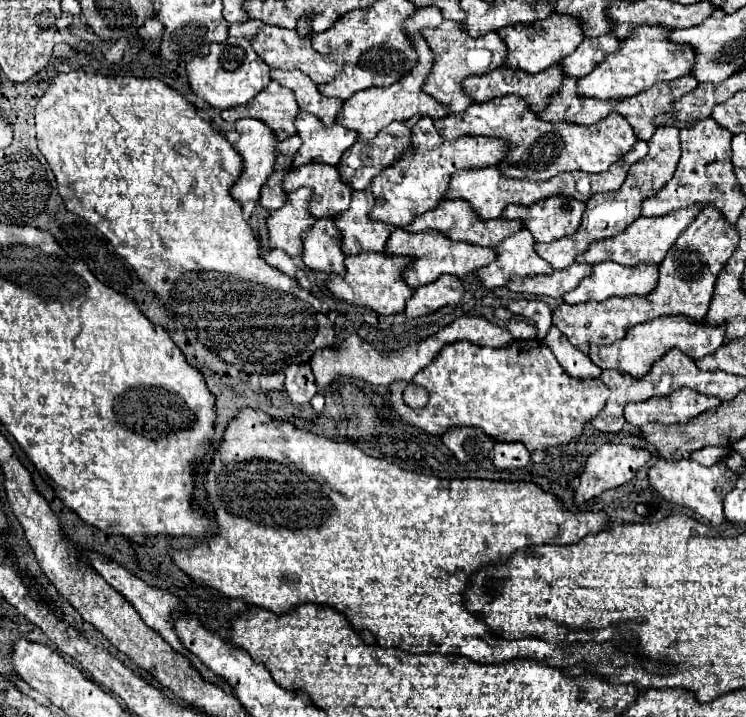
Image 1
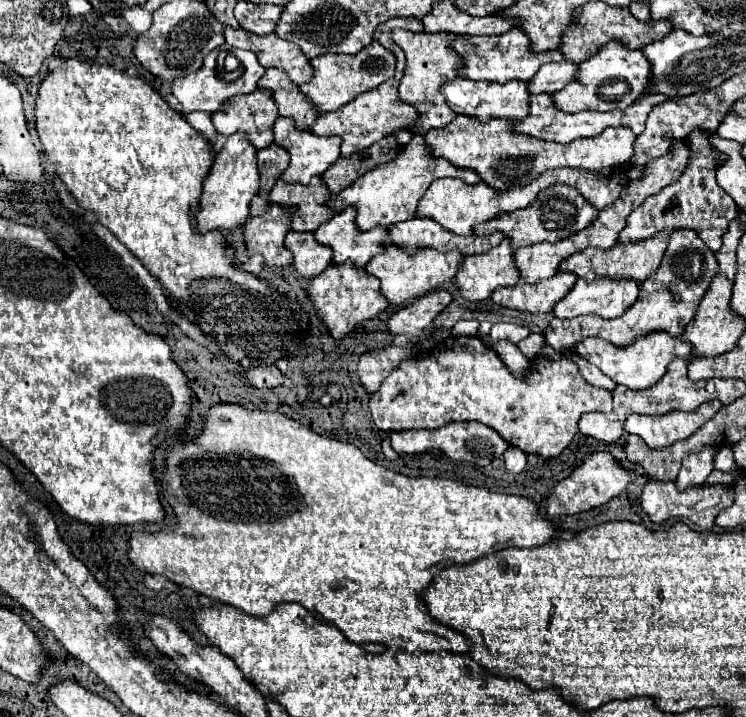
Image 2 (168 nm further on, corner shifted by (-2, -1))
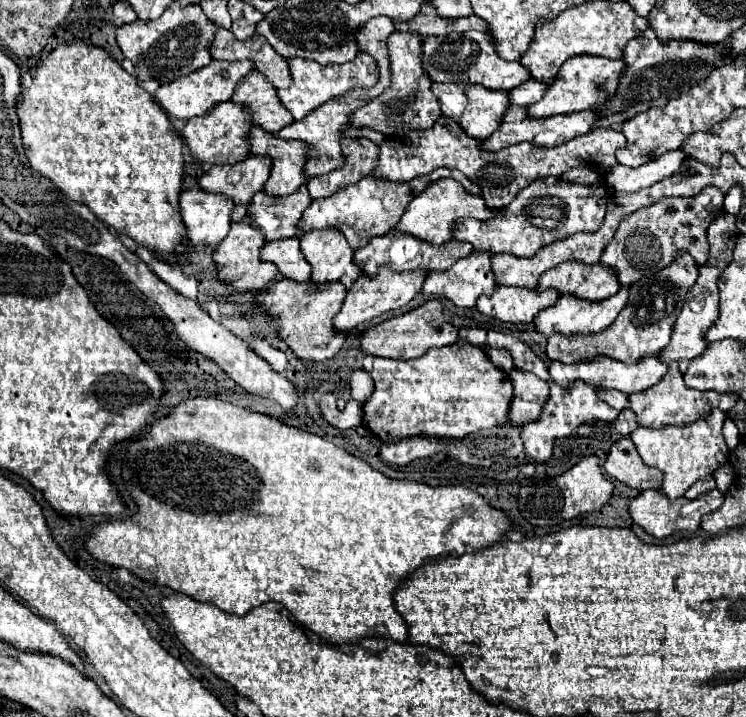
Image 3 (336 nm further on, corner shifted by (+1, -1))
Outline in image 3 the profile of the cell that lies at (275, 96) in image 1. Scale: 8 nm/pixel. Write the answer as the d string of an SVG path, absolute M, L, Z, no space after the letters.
M227 101L227 103L219 103L219 107L215 107L215 111L211 111L211 115L203 117L203 119L189 119L181 131L181 137L185 139L193 159L199 163L199 167L203 165L223 165L223 163L239 163L243 159L247 159L249 151L247 151L247 131L251 129L251 121L247 111L243 111L243 107L237 107L235 103Z

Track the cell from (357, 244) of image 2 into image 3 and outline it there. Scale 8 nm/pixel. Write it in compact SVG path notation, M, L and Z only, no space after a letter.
M309 231L301 235L301 253L311 265L311 283L323 285L339 281L347 289L361 275L355 267L353 251L337 231Z

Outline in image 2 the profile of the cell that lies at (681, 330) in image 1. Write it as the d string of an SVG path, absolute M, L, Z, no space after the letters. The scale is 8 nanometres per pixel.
M652 331L652 333L642 335L640 339L636 339L634 343L630 343L626 347L618 347L618 345L606 343L604 339L590 337L590 339L584 339L582 343L578 343L574 351L580 353L582 357L586 357L590 363L594 363L614 383L622 383L628 389L648 389L666 373L666 367L674 357L688 359L692 355L692 345L680 337L672 337L666 331Z

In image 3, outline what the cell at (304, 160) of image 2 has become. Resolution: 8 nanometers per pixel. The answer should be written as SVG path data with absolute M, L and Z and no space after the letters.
M251 127L249 145L251 155L267 155L273 161L269 181L263 189L267 195L279 197L295 193L309 181L307 175L303 175L303 143L275 139L273 133Z

